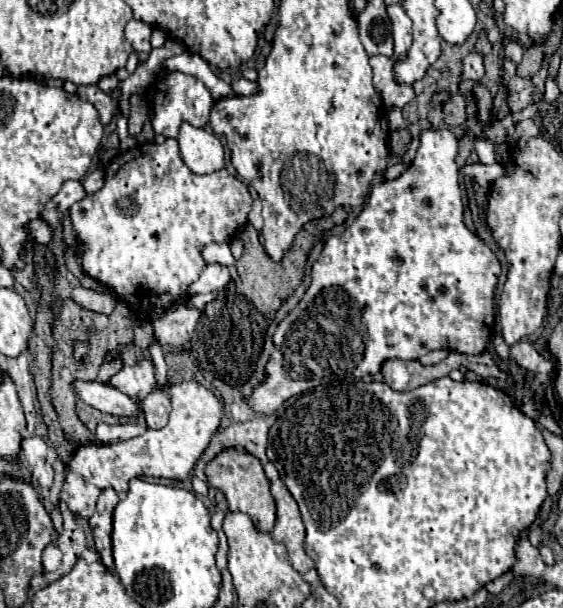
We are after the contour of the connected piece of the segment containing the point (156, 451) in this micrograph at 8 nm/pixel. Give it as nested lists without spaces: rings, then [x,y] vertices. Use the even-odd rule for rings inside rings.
[[[185,381],[169,387],[171,415],[163,429],[147,429],[141,437],[119,441],[113,445],[89,443],[79,445],[71,461],[65,465],[65,481],[59,499],[67,503],[69,511],[77,519],[89,519],[95,513],[95,501],[101,489],[115,489],[119,495],[127,493],[127,483],[133,477],[163,477],[173,481],[185,481],[215,435],[223,417],[219,399],[199,385],[197,381]]]

